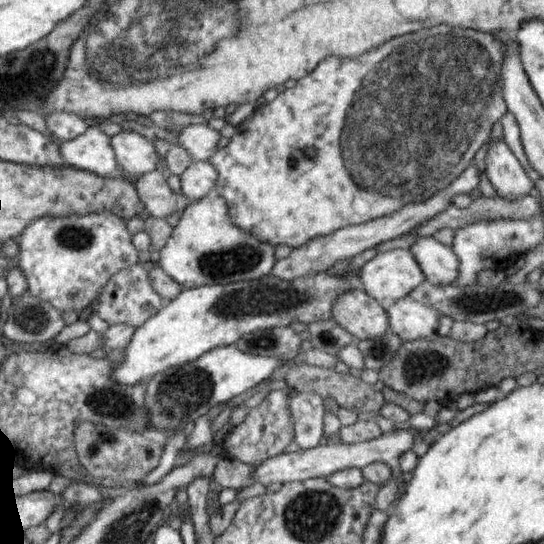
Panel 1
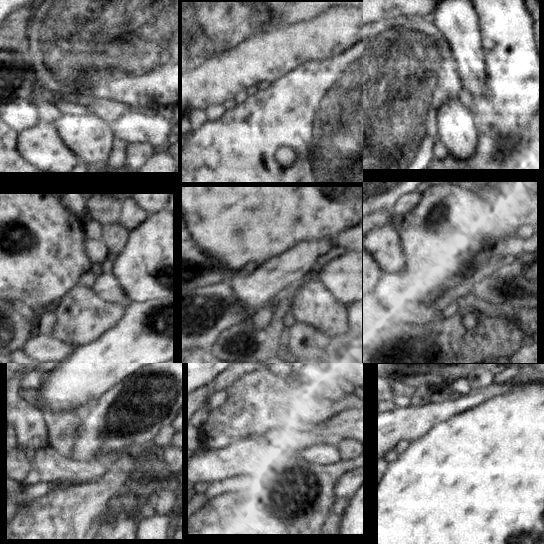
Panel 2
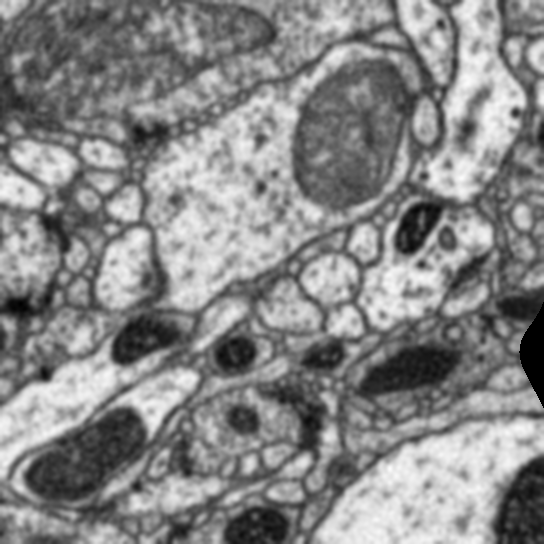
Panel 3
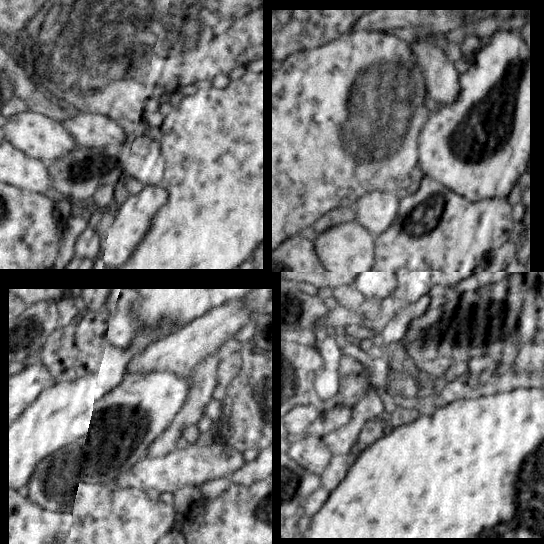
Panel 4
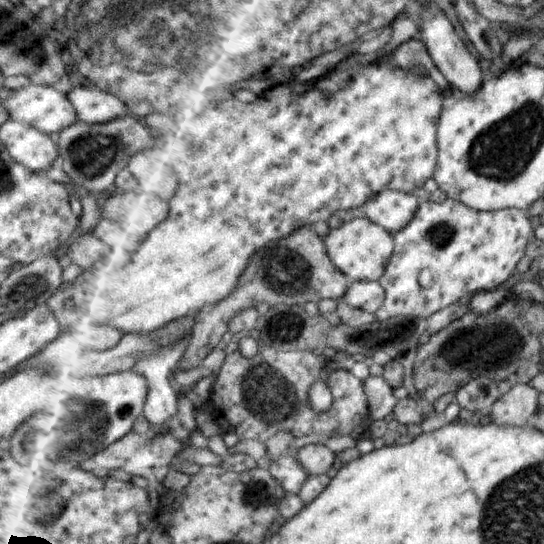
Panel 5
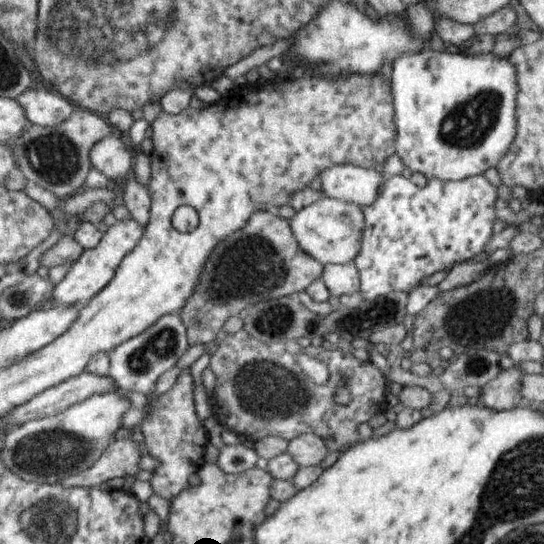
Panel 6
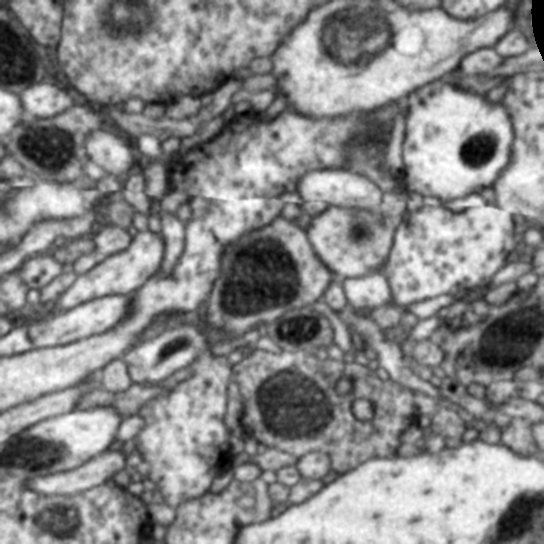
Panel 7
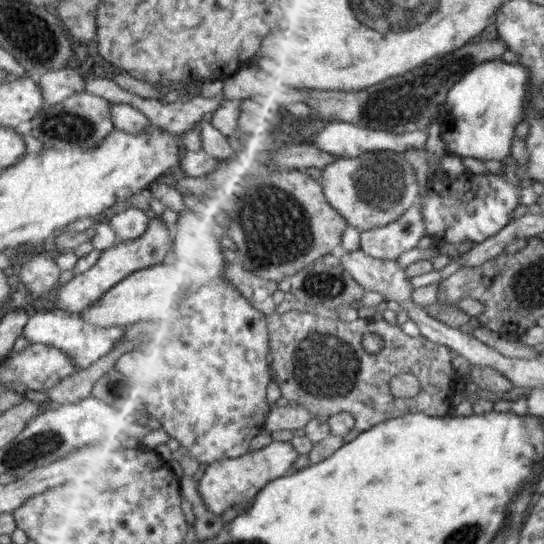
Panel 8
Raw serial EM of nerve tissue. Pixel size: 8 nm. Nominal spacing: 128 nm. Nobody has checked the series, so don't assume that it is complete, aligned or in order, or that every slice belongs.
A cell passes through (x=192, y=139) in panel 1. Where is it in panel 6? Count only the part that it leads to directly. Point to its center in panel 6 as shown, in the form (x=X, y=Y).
(x=44, y=108)

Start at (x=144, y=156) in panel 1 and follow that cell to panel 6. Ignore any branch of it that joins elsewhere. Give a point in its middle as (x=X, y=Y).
(x=0, y=119)

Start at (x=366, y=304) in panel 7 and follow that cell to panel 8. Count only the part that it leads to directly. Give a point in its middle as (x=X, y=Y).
(x=386, y=243)

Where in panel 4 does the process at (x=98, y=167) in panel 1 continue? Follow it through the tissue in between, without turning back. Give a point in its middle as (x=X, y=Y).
(x=15, y=168)

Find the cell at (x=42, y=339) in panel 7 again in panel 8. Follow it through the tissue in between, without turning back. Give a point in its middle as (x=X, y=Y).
(x=140, y=296)

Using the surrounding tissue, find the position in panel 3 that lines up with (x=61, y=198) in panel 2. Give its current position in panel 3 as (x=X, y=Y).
(x=44, y=210)

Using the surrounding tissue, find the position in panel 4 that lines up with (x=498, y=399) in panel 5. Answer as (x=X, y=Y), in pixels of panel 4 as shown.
(x=511, y=372)

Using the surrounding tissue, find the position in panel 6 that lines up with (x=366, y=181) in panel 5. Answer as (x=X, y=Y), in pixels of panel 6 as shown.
(x=335, y=167)

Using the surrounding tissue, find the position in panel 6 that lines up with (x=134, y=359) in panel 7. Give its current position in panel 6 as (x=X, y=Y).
(x=114, y=356)

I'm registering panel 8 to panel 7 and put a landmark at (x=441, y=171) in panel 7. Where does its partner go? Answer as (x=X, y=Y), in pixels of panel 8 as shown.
(x=483, y=125)

